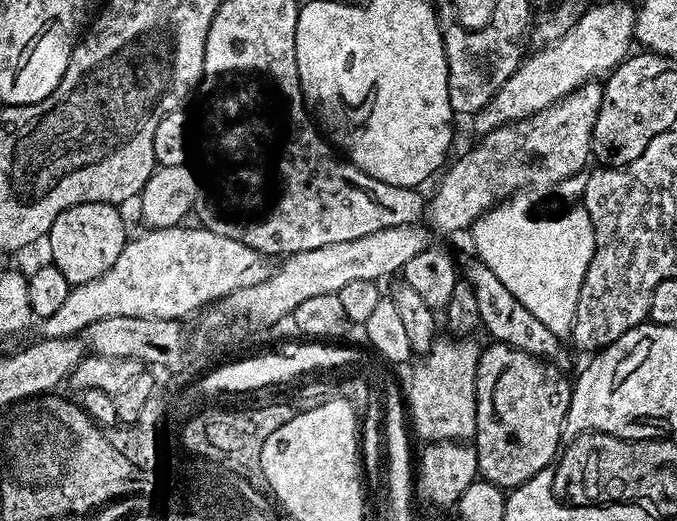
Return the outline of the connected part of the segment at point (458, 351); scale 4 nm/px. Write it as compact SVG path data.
M437 338L432 344L432 349L423 353L420 365L416 368L416 373L412 376L412 385L409 386L408 392L406 388L406 412L410 417L410 428L413 433L416 432L424 439L424 442L435 442L437 440L459 440L461 442L468 442L476 435L476 375L478 374L478 362L480 361L480 354L482 351L481 345L475 344L475 339L472 338Z

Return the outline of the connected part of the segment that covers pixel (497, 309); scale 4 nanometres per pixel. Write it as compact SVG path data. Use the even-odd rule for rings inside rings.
M478 258L471 259L465 264L463 261L462 278L470 286L474 286L483 331L488 331L493 341L509 344L530 353L531 356L539 356L553 362L559 361L562 348L560 339L550 334L548 327L543 322L538 322L538 318L534 318L534 314L530 314L530 310L526 310L526 306L522 306L522 302L518 302L518 298L514 298L514 294L510 294L506 286L502 286L501 280L495 276L494 270L490 270L490 266L486 266Z

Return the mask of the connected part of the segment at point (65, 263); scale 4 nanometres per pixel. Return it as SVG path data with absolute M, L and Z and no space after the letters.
M82 202L78 206L70 206L70 210L62 210L62 214L58 214L58 218L54 218L46 237L46 245L48 244L49 250L52 251L50 263L58 270L62 270L62 275L66 277L68 284L75 286L94 282L94 278L106 274L106 270L110 270L110 266L114 266L114 262L118 262L118 254L122 254L124 245L130 239L130 233L124 229L124 216L120 212L123 211L115 204Z

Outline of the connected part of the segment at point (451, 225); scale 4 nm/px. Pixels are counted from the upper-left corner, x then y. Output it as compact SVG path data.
M589 82L581 88L575 88L558 102L546 106L546 110L538 110L532 116L511 120L509 124L483 133L480 144L474 145L465 156L458 157L456 161L453 159L439 177L440 185L437 186L432 200L430 196L426 204L426 220L440 232L460 232L463 228L465 231L471 229L485 212L525 190L552 190L566 178L581 175L589 167L588 160L593 159L592 135L594 122L598 122L603 93L603 83Z

